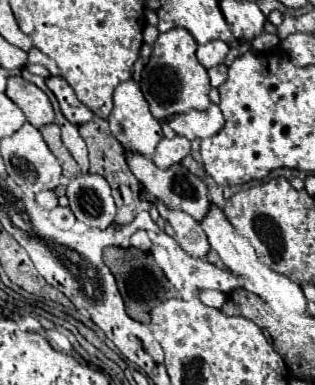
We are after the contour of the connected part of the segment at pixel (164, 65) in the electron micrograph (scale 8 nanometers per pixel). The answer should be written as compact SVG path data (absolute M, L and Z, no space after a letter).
M170 29L170 33L160 33L152 45L152 57L142 71L140 87L150 105L152 115L158 121L166 121L172 115L186 113L190 109L206 111L212 103L208 99L210 79L208 71L196 59L196 41L186 33L186 29Z

